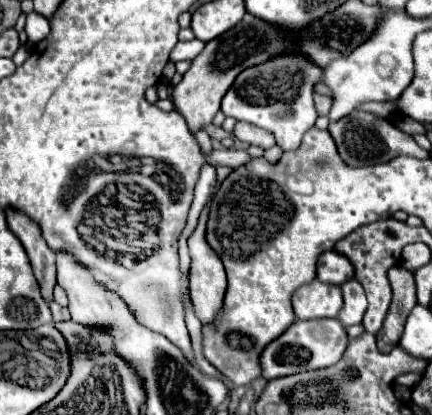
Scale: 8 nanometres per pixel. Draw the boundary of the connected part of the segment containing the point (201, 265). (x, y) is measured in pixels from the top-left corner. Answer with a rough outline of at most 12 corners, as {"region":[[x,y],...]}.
{"region":[[208,204],[190,248],[190,296],[202,324],[222,308],[224,264],[206,240]]}

